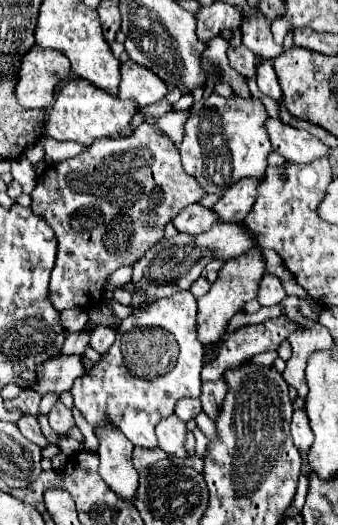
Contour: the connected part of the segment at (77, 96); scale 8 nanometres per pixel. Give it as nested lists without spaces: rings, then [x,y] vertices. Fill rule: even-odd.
[[[73,78],[59,90],[59,96],[53,104],[53,110],[45,120],[43,134],[51,136],[59,142],[73,140],[73,142],[91,146],[97,138],[119,136],[119,132],[131,122],[135,112],[137,112],[135,102],[115,98],[111,92],[101,90],[83,78]]]

